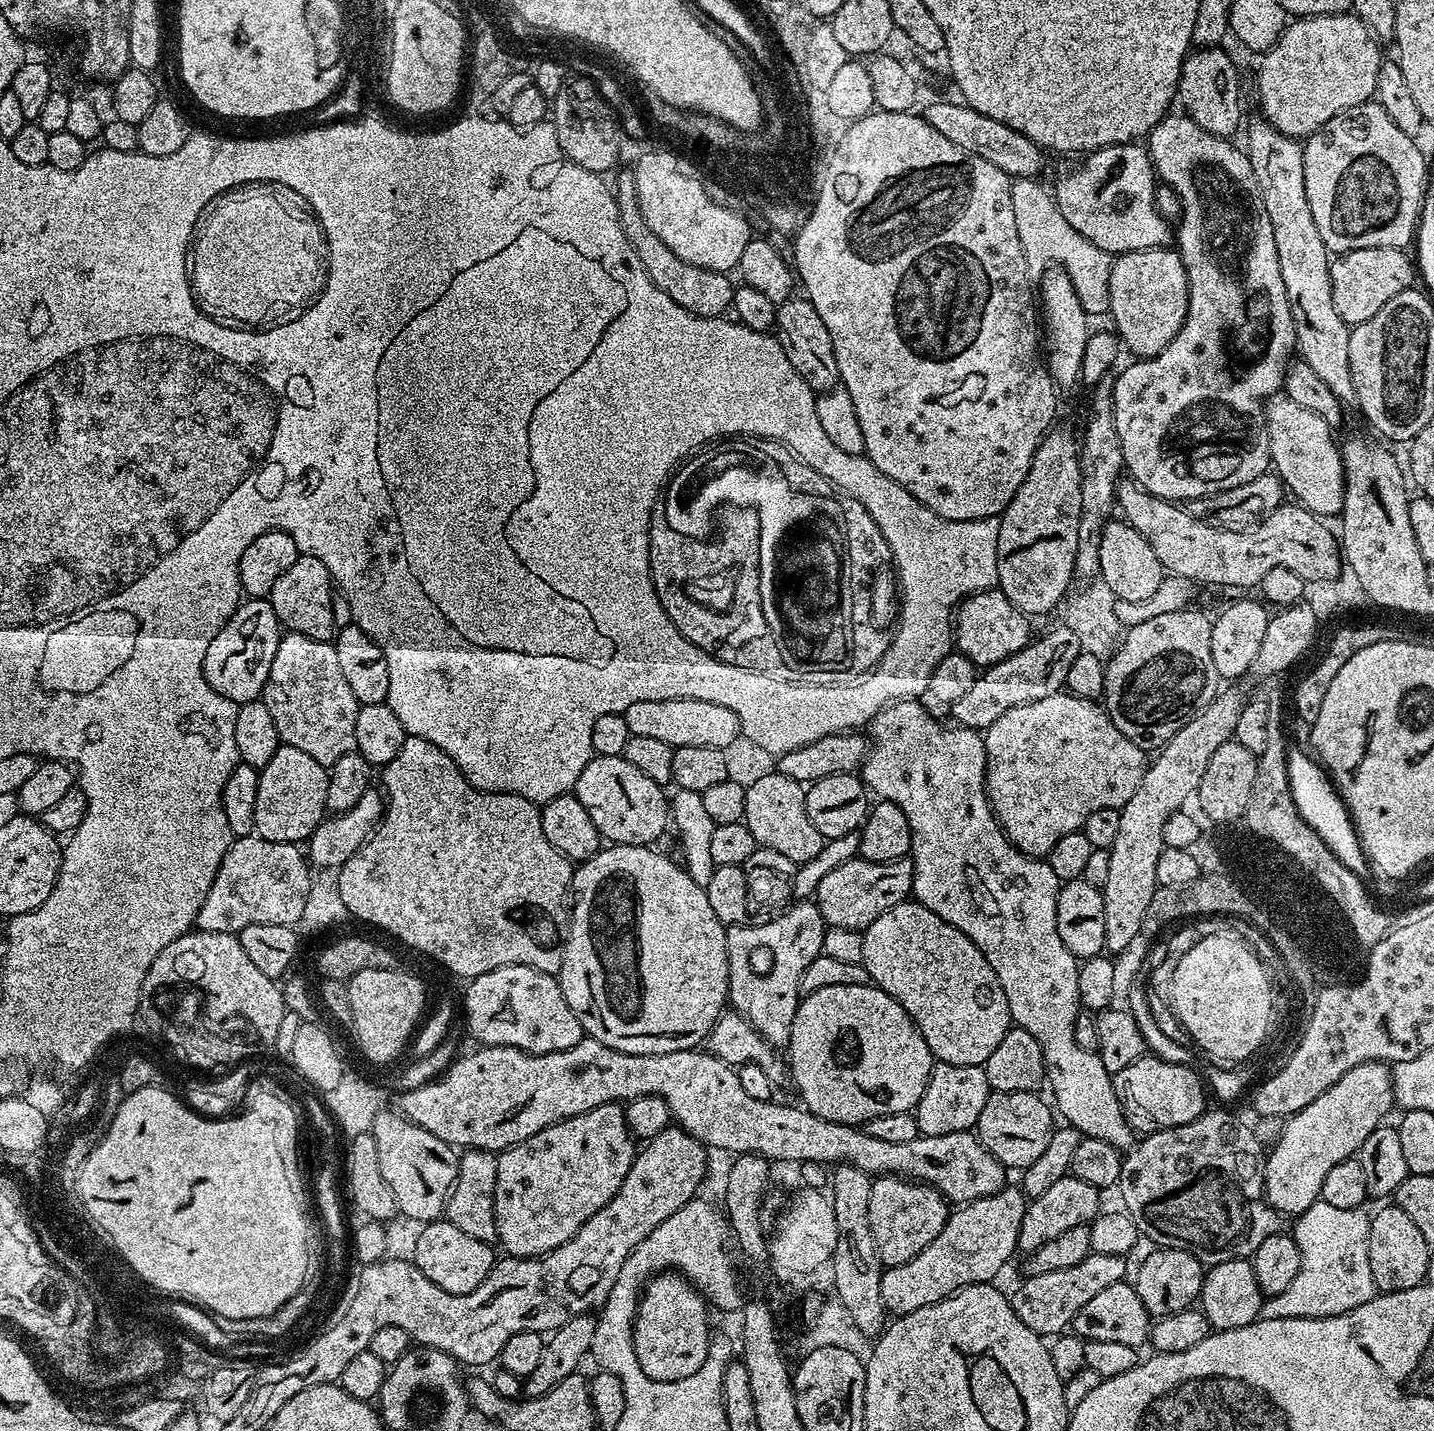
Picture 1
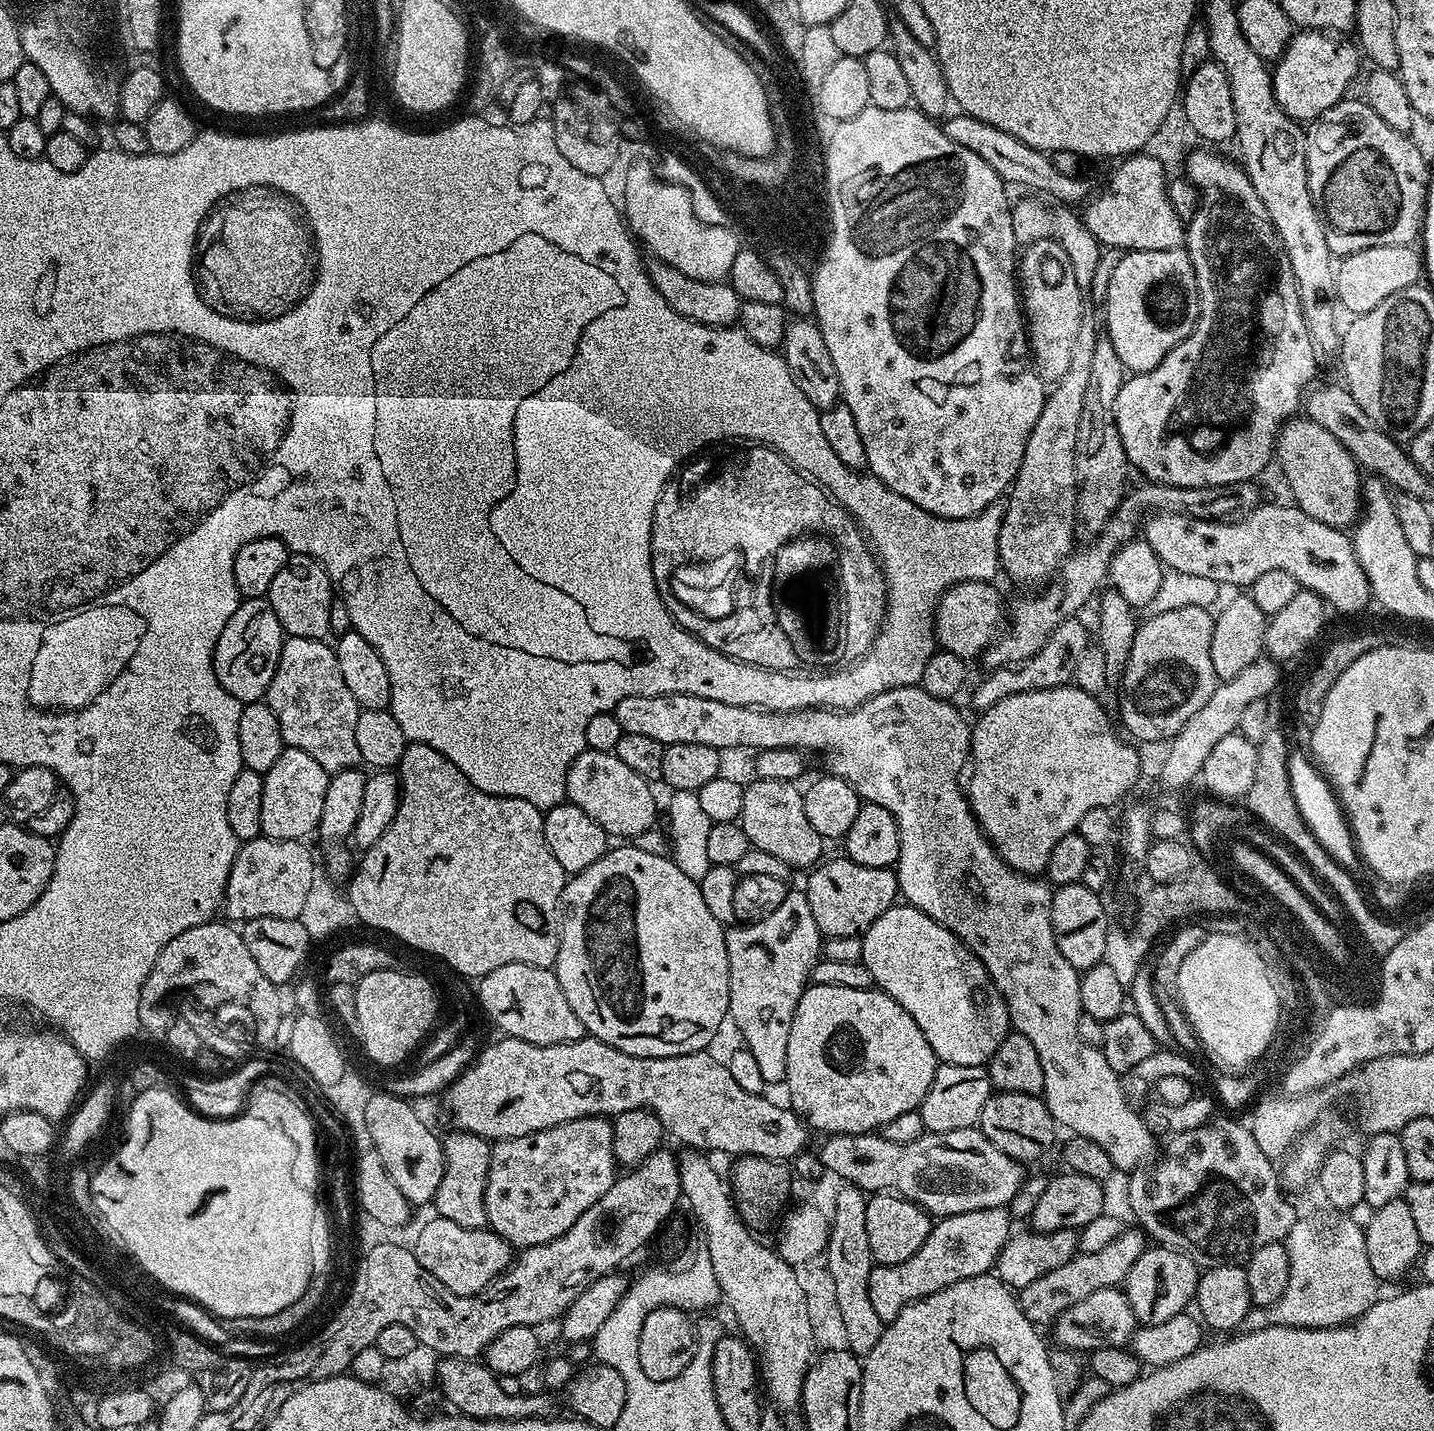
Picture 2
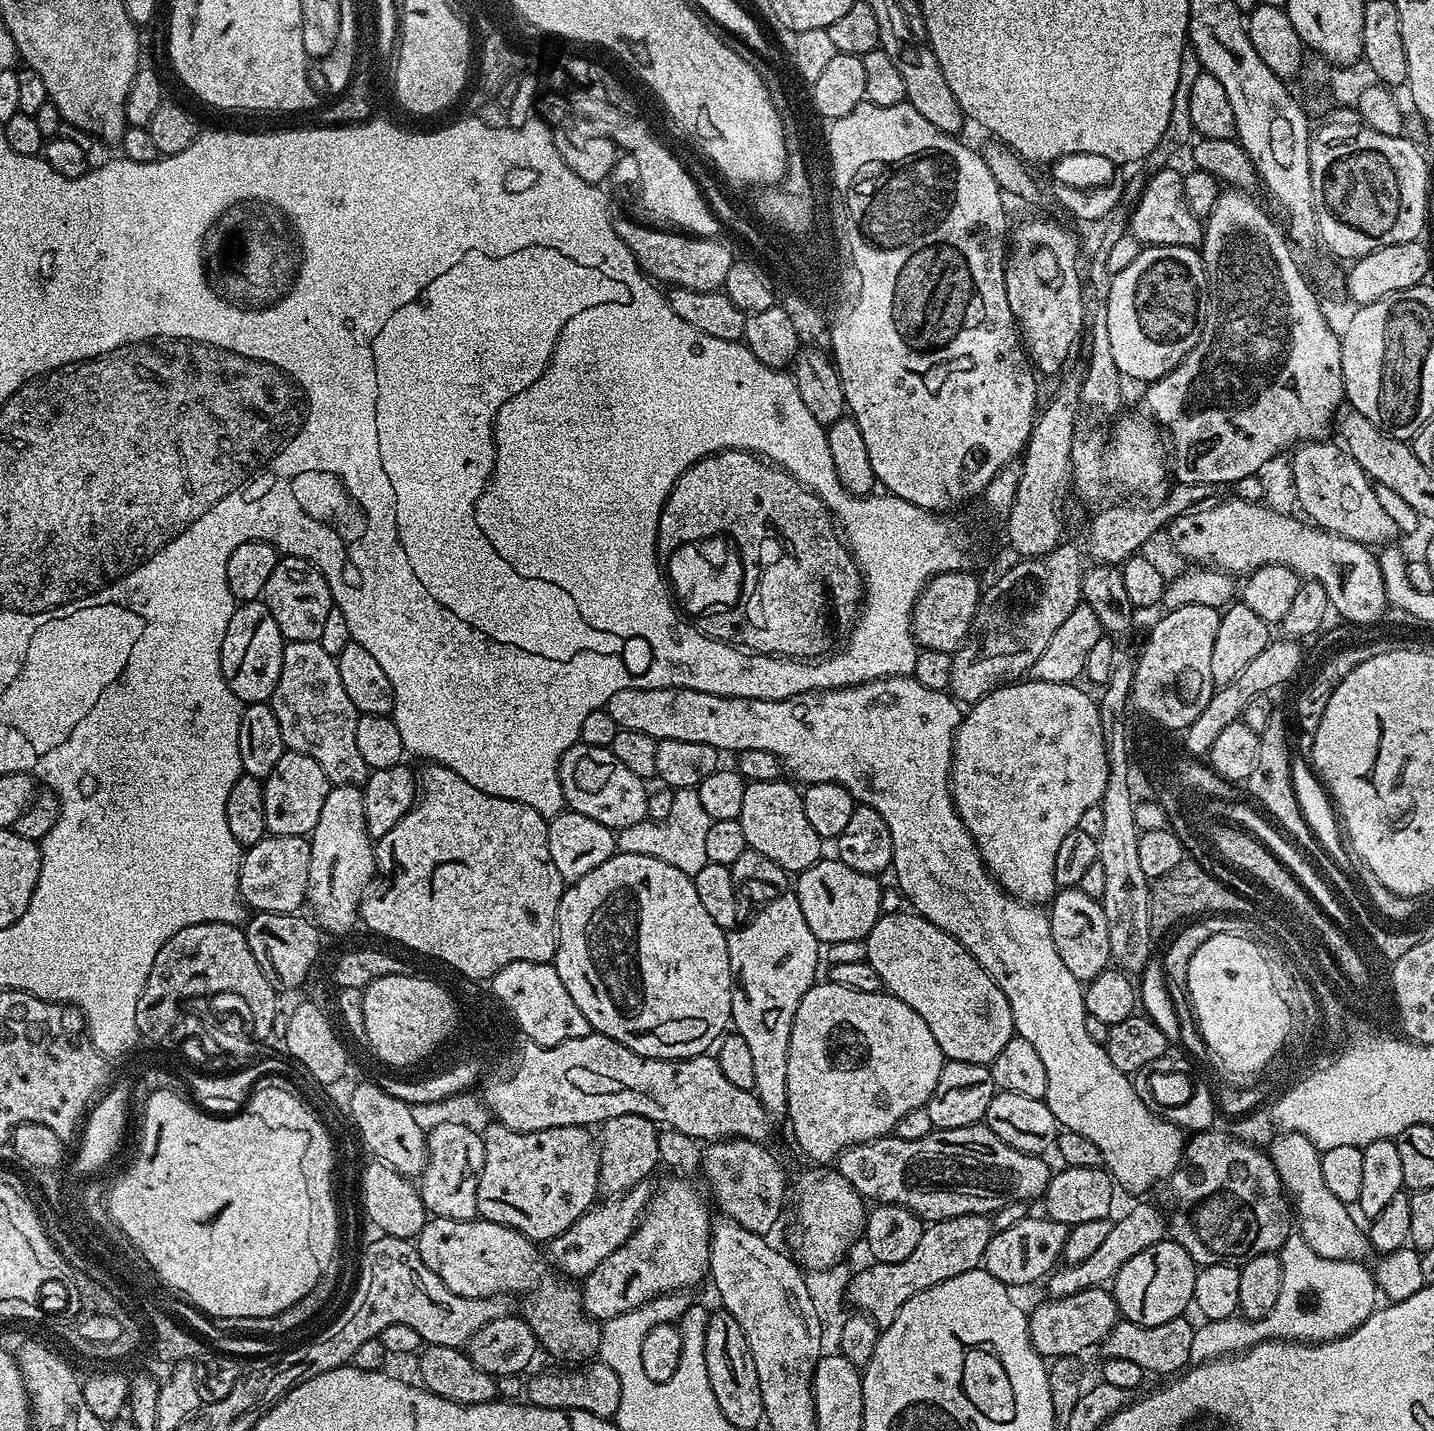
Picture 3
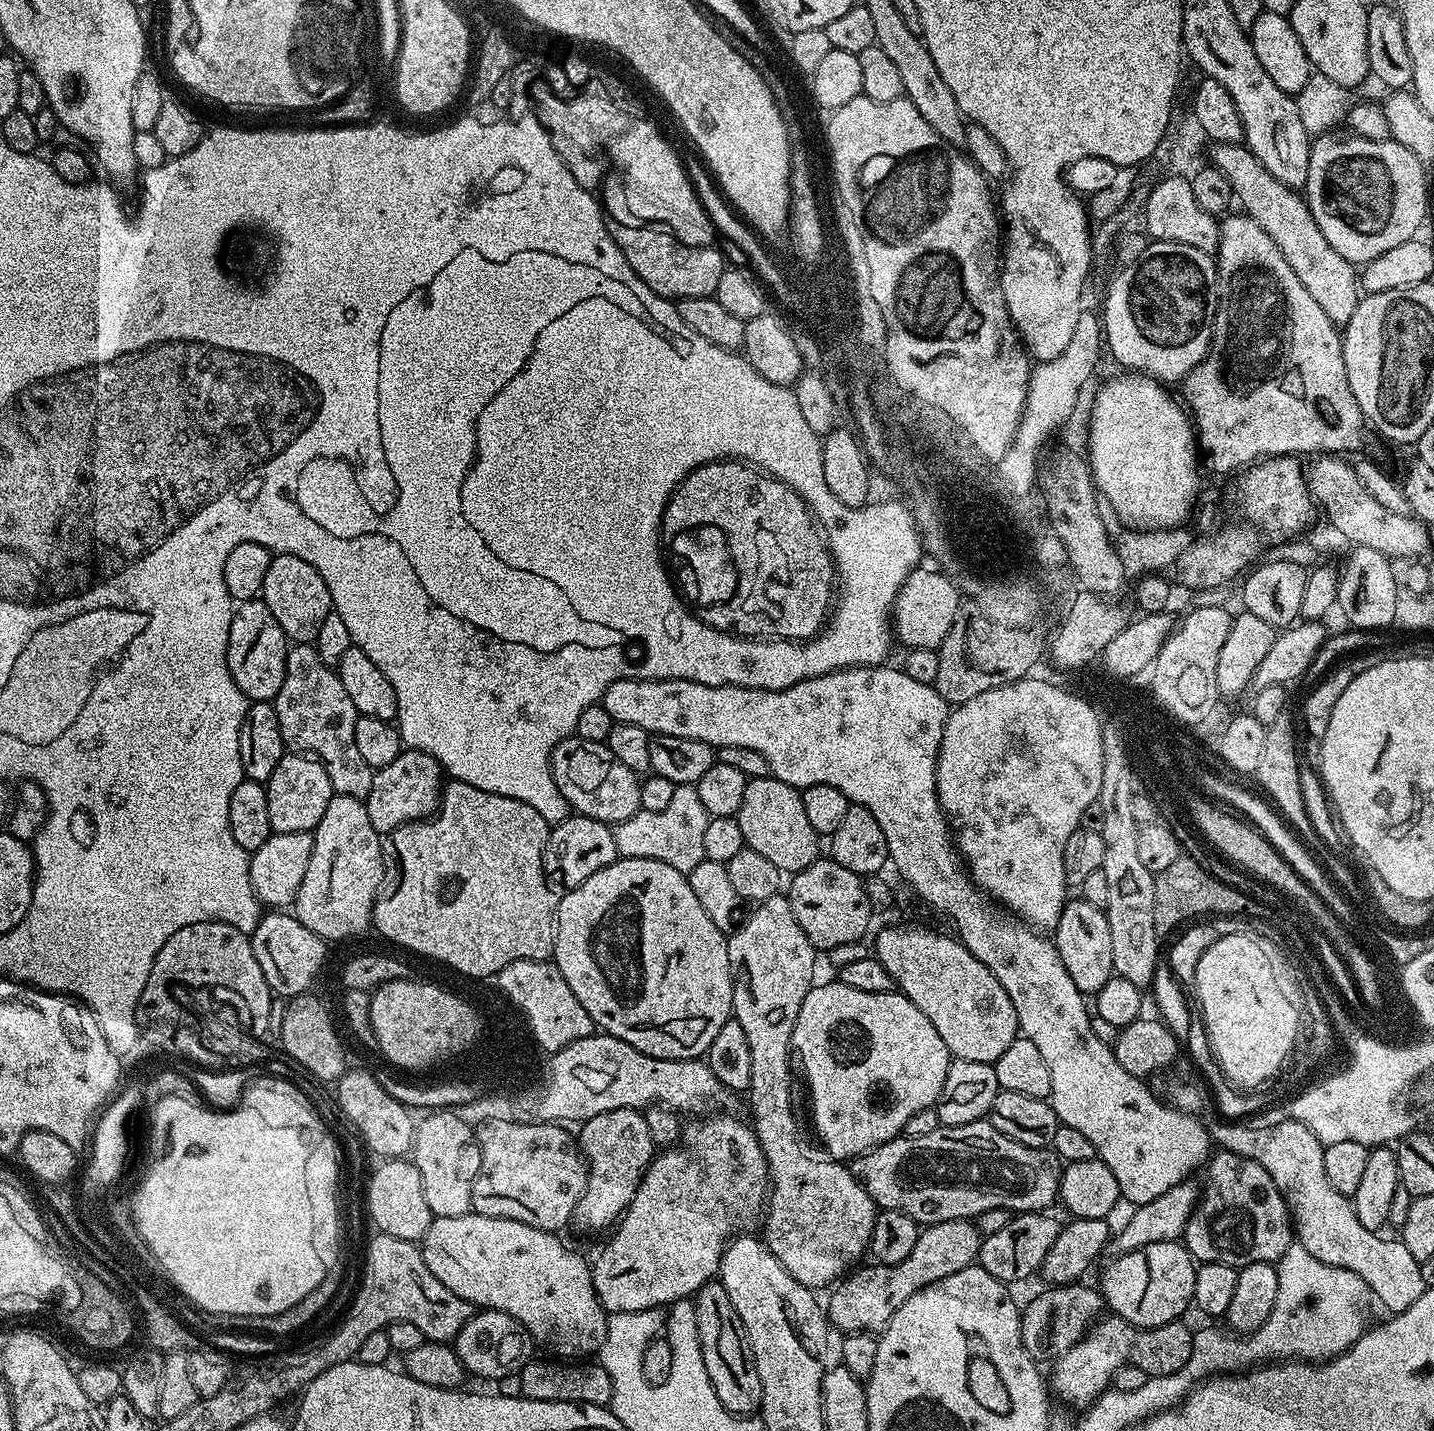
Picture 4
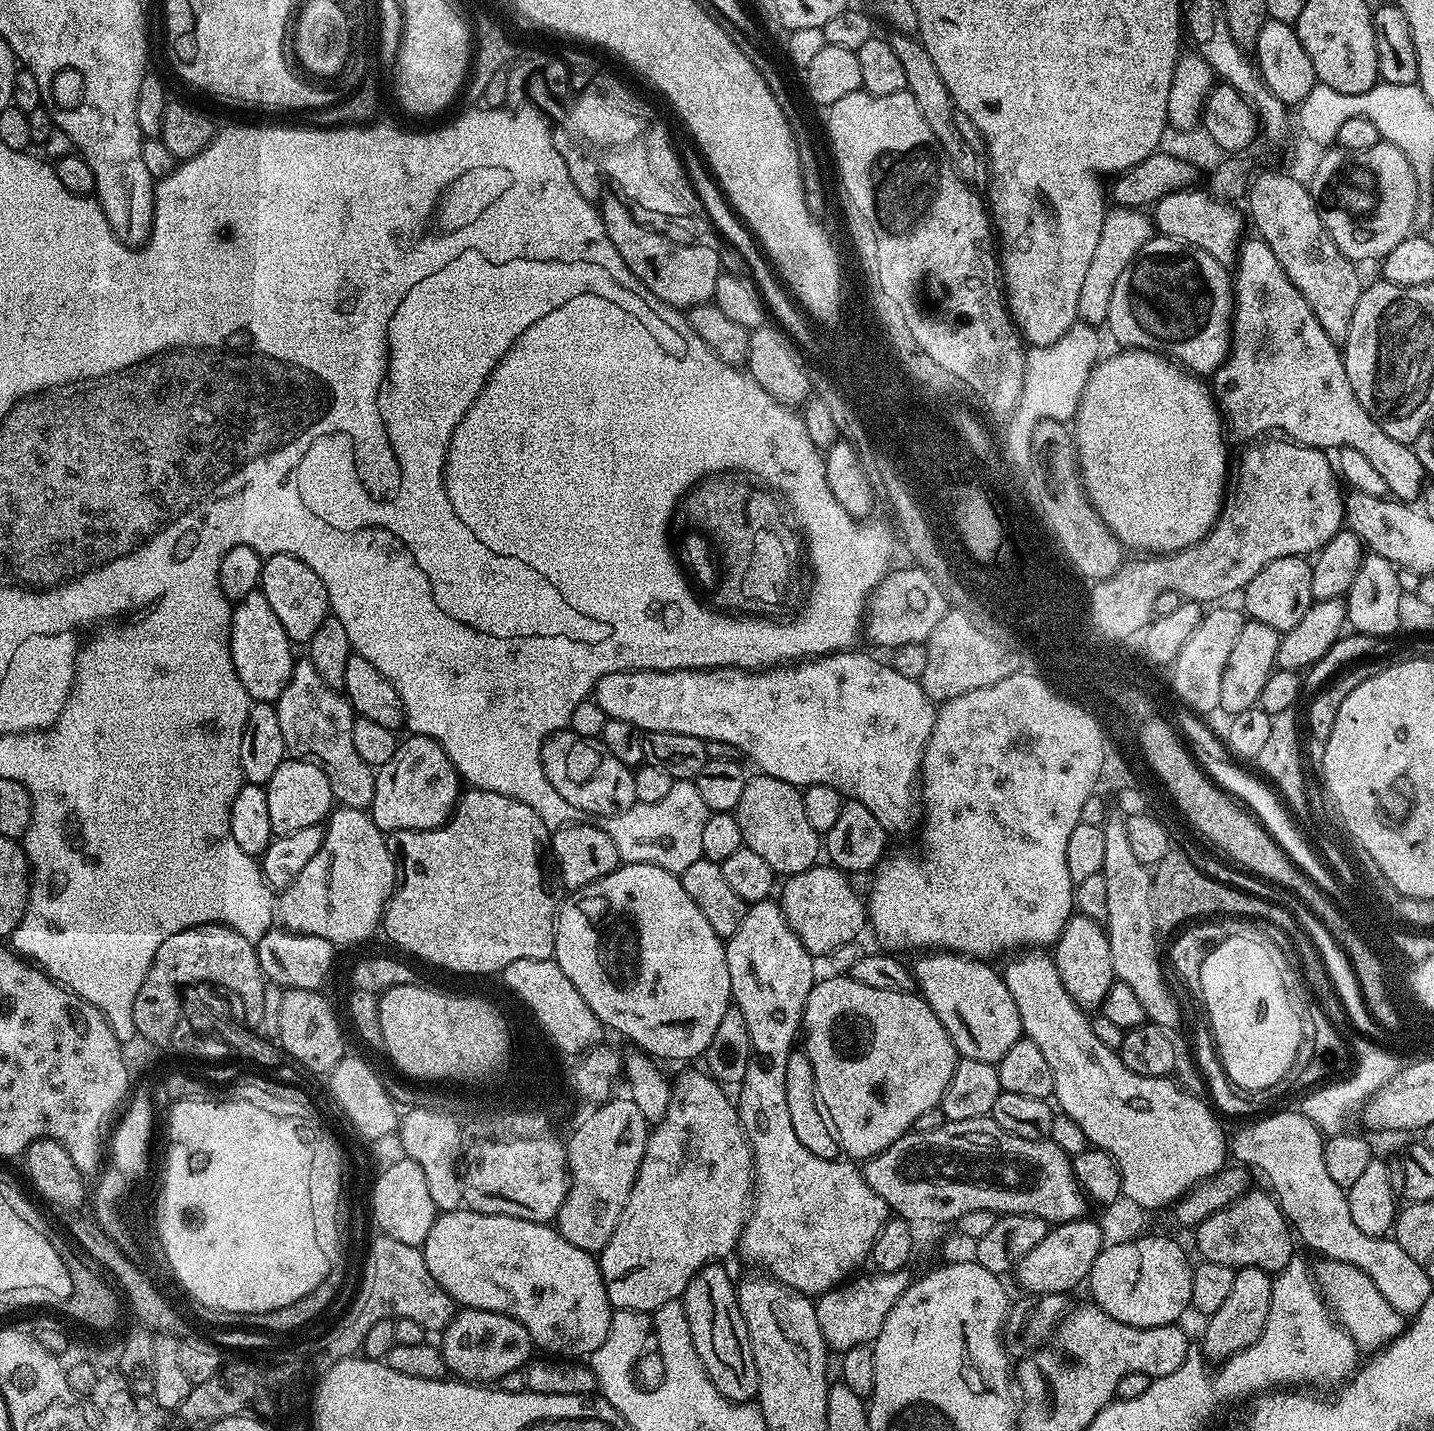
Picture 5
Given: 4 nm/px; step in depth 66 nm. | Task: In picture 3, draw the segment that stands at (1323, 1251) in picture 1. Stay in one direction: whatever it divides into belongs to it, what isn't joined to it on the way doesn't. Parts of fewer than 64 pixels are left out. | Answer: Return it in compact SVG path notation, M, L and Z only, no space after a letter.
M1299 1234L1286 1238L1278 1253L1282 1262L1282 1294L1278 1294L1278 1302L1270 1306L1270 1314L1257 1320L1246 1320L1231 1316L1221 1320L1204 1320L1194 1327L1194 1339L1190 1345L1190 1361L1193 1365L1207 1364L1210 1360L1218 1360L1225 1356L1234 1356L1245 1352L1247 1348L1258 1346L1264 1340L1291 1340L1297 1344L1321 1344L1327 1340L1337 1340L1350 1334L1366 1318L1370 1318L1378 1307L1378 1289L1373 1269L1359 1259L1331 1260L1320 1257L1314 1252Z

